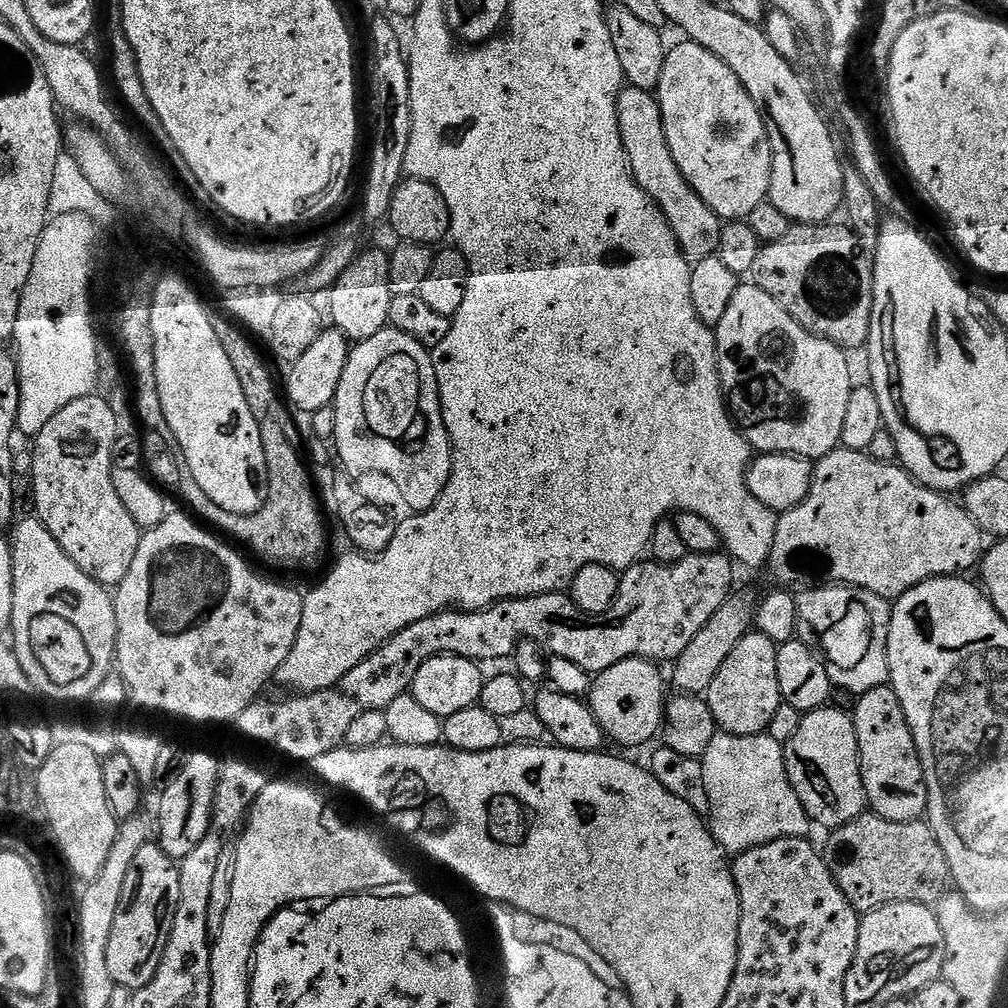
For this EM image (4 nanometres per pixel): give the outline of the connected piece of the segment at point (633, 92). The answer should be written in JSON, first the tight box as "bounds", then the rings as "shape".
{"bounds":[616,86,722,262],"shape":[[[625,86],[616,99],[616,109],[628,171],[662,210],[670,230],[674,230],[674,238],[682,254],[690,262],[716,255],[722,221],[710,206],[706,206],[706,202],[702,202],[702,198],[698,198],[682,170],[678,170],[678,162],[674,162],[674,154],[670,154],[670,142],[666,142],[659,100],[647,88]]]}

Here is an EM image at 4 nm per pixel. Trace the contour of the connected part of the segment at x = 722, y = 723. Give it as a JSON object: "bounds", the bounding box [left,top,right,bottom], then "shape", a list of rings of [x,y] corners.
{"bounds":[706,632,781,736],"shape":[[[747,632],[730,650],[726,662],[714,674],[706,699],[717,725],[732,736],[758,736],[767,733],[770,720],[781,704],[778,686],[778,658],[776,645],[766,634]]]}

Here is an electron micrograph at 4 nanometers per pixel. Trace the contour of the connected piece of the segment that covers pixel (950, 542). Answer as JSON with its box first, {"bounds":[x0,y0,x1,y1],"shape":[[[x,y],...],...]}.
{"bounds":[766,446,986,602],"shape":[[[843,446],[835,448],[833,452],[826,454],[821,460],[815,461],[808,497],[798,506],[791,508],[790,511],[779,513],[774,530],[774,546],[768,555],[766,572],[769,572],[780,583],[777,585],[792,586],[788,584],[796,584],[799,580],[806,579],[808,568],[813,568],[818,575],[825,576],[823,578],[825,581],[834,584],[850,584],[853,588],[865,588],[889,602],[895,601],[897,596],[902,595],[906,590],[910,590],[916,584],[932,580],[935,576],[968,574],[972,567],[973,571],[981,563],[986,551],[986,537],[982,529],[974,522],[974,518],[970,518],[970,514],[964,508],[963,503],[956,501],[955,504],[952,500],[955,499],[951,495],[935,492],[925,484],[917,484],[916,479],[905,468],[901,468],[899,463],[878,462],[873,460],[867,452],[855,452]]]}

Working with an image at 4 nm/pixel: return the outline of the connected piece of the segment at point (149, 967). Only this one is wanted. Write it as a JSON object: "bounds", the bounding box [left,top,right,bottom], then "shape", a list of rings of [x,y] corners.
{"bounds":[106,842,178,990],"shape":[[[149,842],[138,850],[130,874],[122,886],[122,898],[114,914],[114,930],[106,946],[106,967],[110,969],[113,984],[129,990],[144,988],[162,962],[162,950],[170,938],[170,926],[174,922],[174,910],[178,906],[177,861],[167,856],[156,842]]]}

